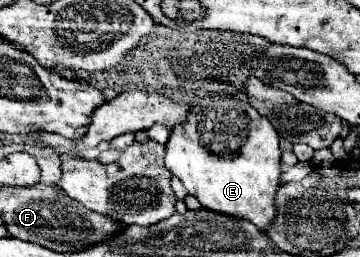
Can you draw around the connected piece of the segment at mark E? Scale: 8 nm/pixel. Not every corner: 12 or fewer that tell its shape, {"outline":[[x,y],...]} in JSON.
{"outline":[[198,88],[166,168],[266,230],[280,136],[246,92]]}

